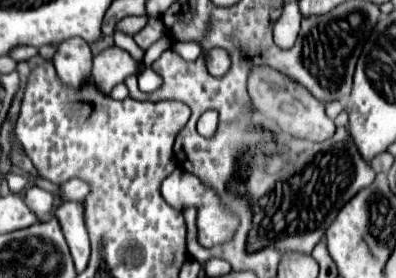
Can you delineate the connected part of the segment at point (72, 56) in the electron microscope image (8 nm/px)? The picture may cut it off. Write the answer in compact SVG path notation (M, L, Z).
M73 37L59 43L53 55L53 63L63 83L79 87L91 75L93 53L89 51L87 41L83 41L81 37Z

